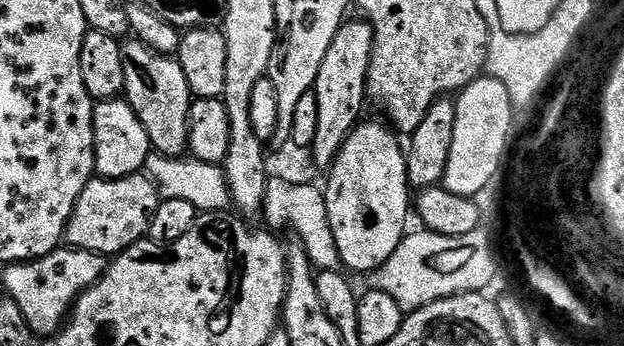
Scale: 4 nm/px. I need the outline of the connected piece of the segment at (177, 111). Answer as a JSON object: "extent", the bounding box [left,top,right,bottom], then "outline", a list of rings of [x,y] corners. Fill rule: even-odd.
{"extent":[121,39,192,157],"outline":[[[133,39],[121,42],[124,59],[124,99],[136,111],[136,119],[144,123],[148,131],[150,148],[165,157],[180,157],[187,152],[190,143],[190,106],[192,94],[188,79],[174,57],[160,57],[144,43]]]}

